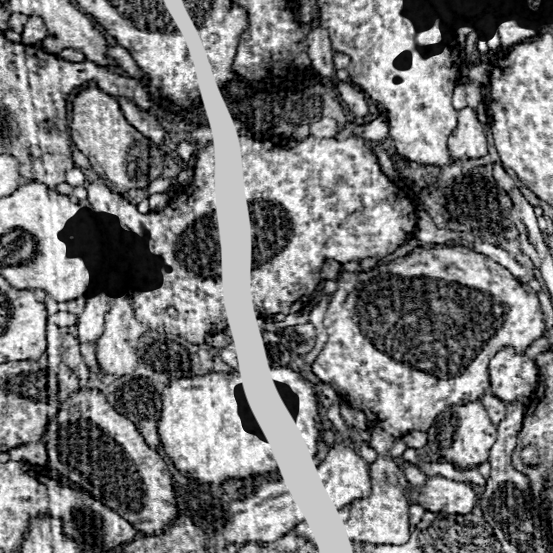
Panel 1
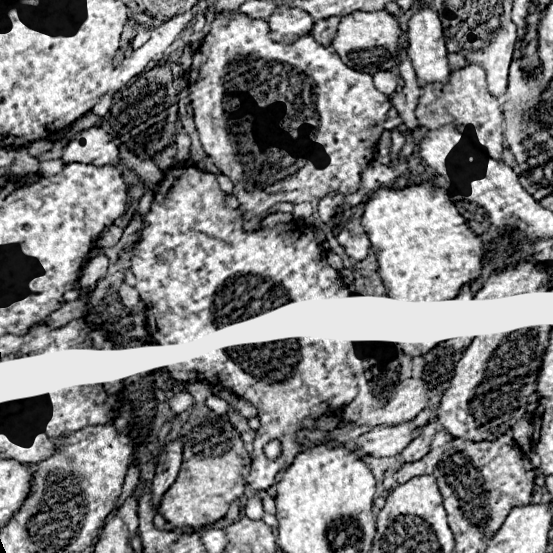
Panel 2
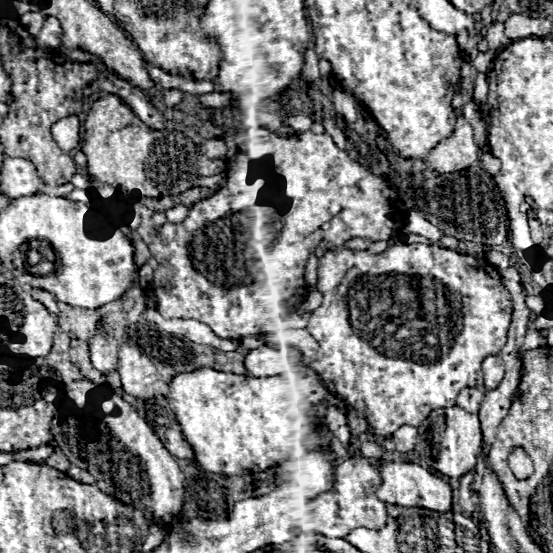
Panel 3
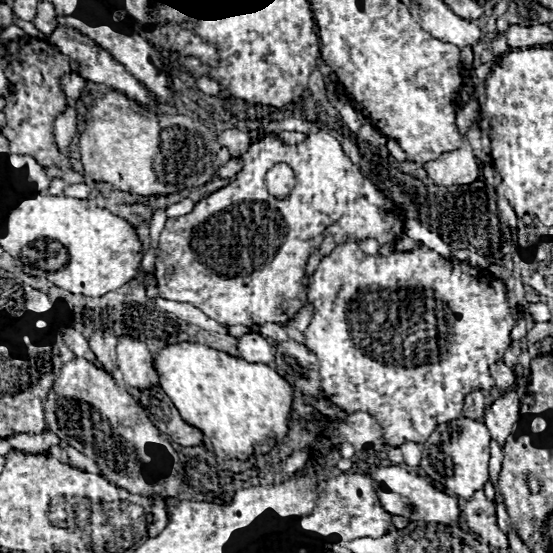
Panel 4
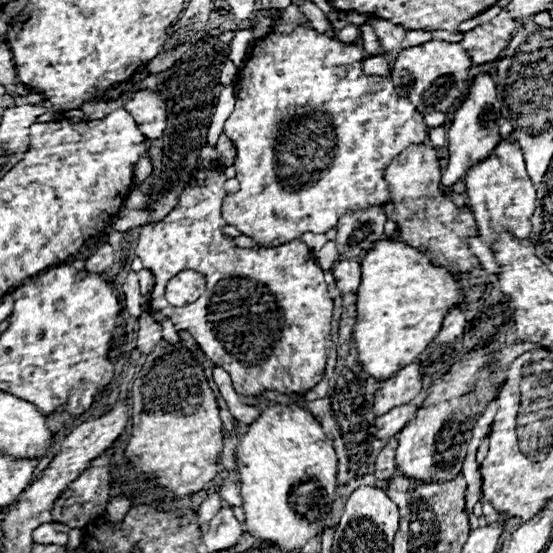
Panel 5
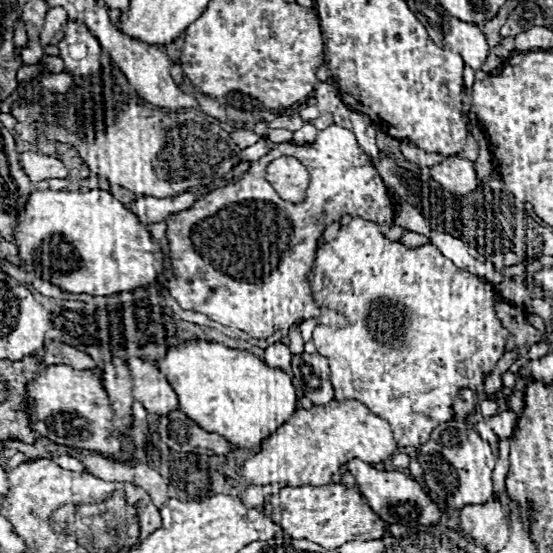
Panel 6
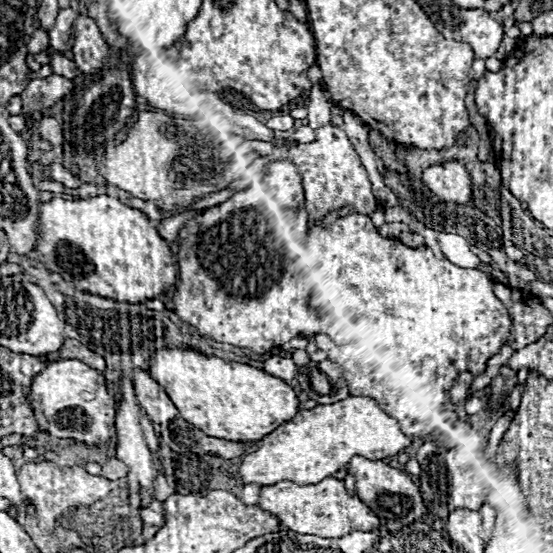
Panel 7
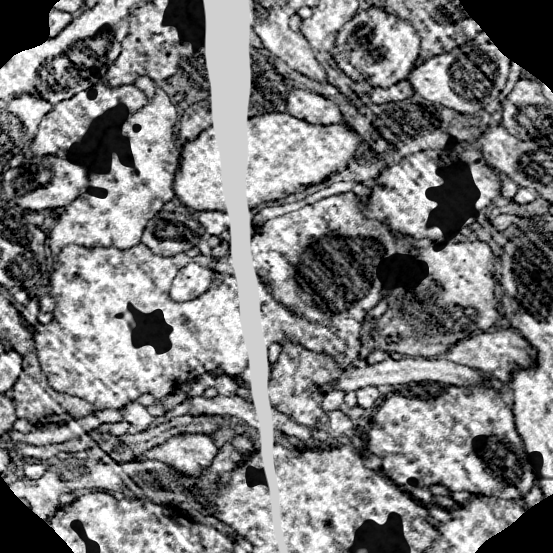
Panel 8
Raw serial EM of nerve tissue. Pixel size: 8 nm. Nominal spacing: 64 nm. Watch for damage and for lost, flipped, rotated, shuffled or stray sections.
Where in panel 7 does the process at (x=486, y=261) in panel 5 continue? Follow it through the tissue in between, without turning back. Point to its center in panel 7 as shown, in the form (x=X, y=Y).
(x=251, y=492)

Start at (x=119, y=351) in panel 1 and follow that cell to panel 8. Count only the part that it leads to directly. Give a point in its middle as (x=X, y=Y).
(x=312, y=108)

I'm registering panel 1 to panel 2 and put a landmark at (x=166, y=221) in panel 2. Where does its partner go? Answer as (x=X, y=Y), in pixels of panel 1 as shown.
(x=372, y=192)

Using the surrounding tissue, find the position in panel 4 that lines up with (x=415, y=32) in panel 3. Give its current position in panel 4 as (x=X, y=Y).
(x=414, y=38)

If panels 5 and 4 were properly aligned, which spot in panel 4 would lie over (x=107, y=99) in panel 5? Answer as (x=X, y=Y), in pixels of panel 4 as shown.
(x=476, y=136)

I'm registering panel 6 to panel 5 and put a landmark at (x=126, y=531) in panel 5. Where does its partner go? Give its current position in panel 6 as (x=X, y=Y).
(x=45, y=90)

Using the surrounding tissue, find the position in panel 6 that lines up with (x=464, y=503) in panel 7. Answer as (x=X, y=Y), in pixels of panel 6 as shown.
(x=475, y=503)

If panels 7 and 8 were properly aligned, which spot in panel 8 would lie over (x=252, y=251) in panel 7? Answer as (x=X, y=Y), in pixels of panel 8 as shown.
(x=333, y=275)

